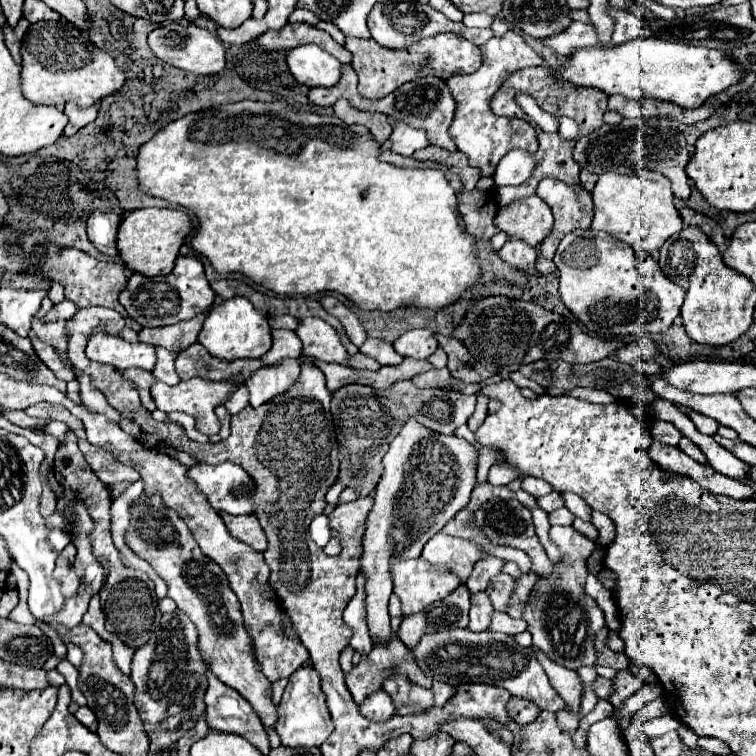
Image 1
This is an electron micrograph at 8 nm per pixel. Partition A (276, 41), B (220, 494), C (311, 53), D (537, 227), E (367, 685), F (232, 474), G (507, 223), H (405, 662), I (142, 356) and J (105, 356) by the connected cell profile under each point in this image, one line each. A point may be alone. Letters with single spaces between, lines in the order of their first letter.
A
B F
C
D G
E H
I J

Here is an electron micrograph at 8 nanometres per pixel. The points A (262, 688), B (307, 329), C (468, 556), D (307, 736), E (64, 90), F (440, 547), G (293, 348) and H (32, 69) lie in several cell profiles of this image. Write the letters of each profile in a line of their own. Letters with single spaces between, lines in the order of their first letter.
A
B
C F
D
E H
G

